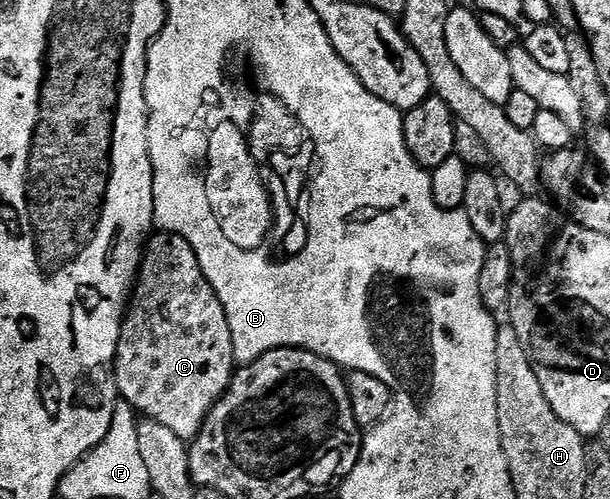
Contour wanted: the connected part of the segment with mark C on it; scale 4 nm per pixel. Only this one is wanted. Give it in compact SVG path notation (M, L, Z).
M154 234L145 244L141 269L137 272L135 286L121 325L112 374L115 391L121 394L120 398L134 412L142 411L146 420L166 426L184 441L192 441L205 424L209 410L228 389L234 374L233 342L225 307L217 300L212 285L201 272L195 249L183 236Z

